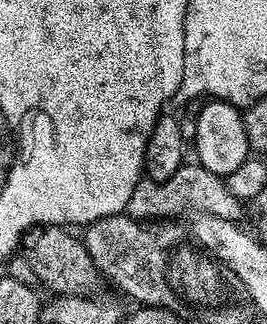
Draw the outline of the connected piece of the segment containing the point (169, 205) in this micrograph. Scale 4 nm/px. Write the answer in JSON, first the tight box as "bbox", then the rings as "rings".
{"bbox":[126,161,245,221],"rings":[[[196,161],[185,162],[178,173],[174,173],[174,177],[166,177],[166,181],[140,178],[138,185],[132,187],[130,201],[126,205],[127,214],[141,221],[166,221],[172,217],[170,215],[187,216],[189,213],[240,221],[243,220],[244,208],[245,204],[230,193],[223,178],[201,167]]]}

